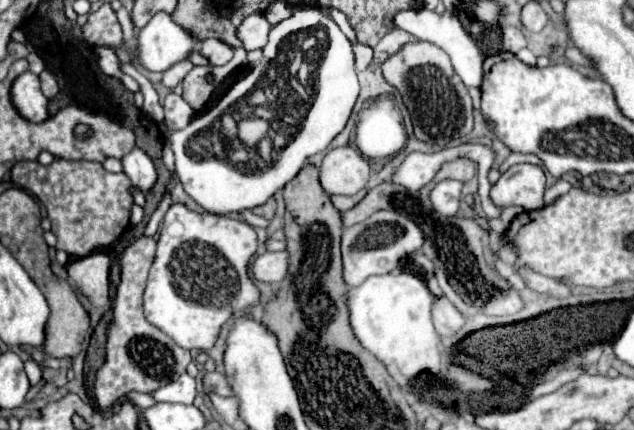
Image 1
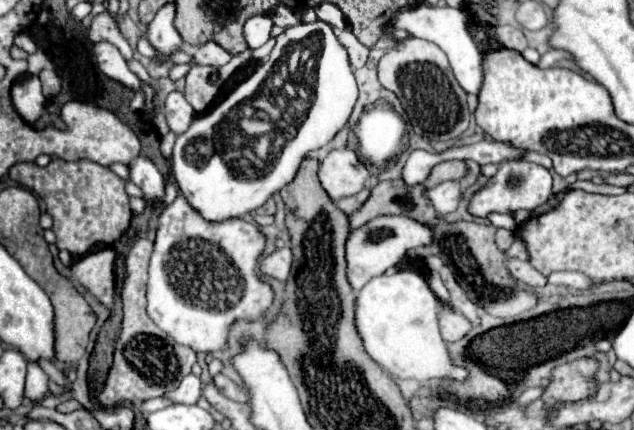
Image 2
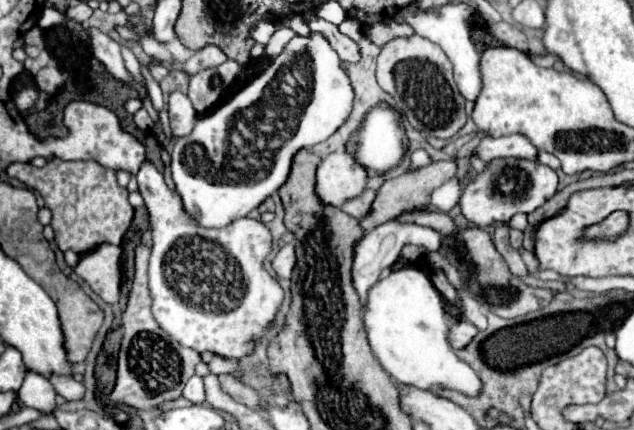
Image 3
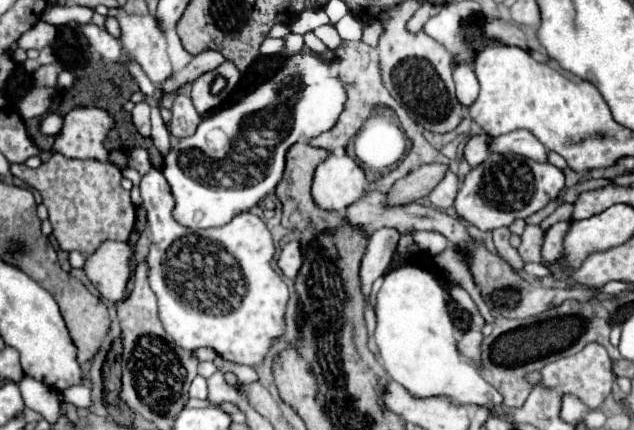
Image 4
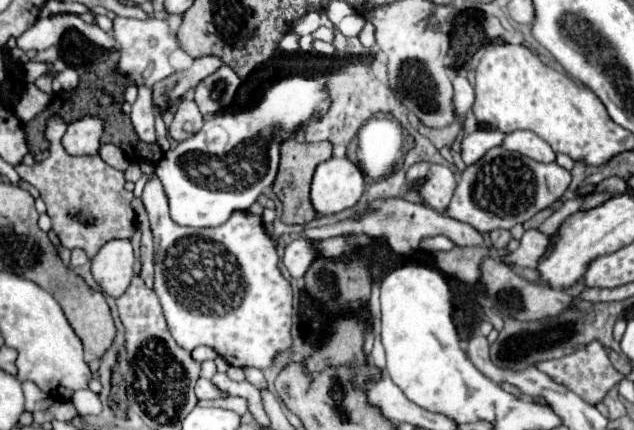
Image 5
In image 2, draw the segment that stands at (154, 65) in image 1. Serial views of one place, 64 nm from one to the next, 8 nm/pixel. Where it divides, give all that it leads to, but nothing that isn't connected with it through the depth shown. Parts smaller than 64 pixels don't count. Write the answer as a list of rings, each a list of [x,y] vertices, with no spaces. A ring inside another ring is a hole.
[[[166,4],[164,8],[158,10],[158,14],[154,16],[154,20],[148,24],[146,30],[146,40],[150,42],[150,46],[156,50],[156,62],[164,64],[170,60],[170,56],[178,50],[182,50],[182,36],[178,34],[178,30],[174,28],[174,6]]]

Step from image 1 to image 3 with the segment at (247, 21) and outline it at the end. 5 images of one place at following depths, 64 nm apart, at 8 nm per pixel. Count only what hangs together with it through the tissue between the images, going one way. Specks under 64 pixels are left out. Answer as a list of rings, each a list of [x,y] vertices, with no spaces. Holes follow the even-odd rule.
[[[258,20],[252,28],[250,28],[250,38],[254,40],[254,44],[266,44],[270,40],[270,36],[278,30],[280,24],[270,22],[270,20]]]

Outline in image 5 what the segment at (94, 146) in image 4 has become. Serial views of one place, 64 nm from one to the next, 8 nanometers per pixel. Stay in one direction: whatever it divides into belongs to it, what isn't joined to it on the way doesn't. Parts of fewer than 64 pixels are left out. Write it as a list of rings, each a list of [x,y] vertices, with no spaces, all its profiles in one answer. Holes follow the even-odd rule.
[[[82,116],[68,124],[62,136],[62,146],[72,156],[96,156],[100,150],[100,136],[104,132],[104,122],[96,116]]]

